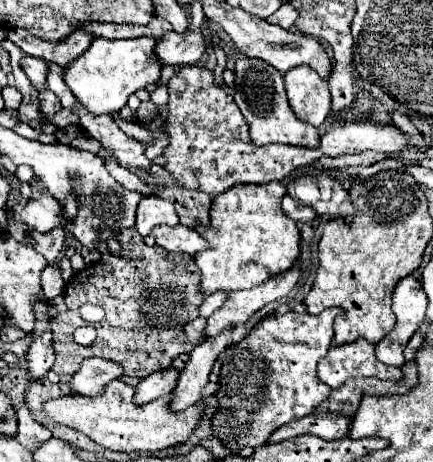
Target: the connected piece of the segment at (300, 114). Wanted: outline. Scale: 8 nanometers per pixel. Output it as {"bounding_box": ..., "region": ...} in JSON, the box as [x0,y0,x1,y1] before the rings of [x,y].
{"bounding_box":[285,65,331,127],"region":[[[301,65],[285,73],[285,91],[293,113],[305,123],[319,127],[331,113],[327,81],[317,77],[309,65]]]}

